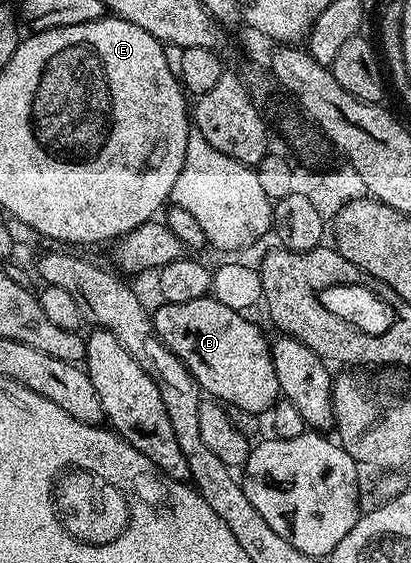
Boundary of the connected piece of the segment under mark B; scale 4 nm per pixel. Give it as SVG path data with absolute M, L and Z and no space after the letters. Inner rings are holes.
M214 296L188 302L163 302L153 310L155 332L161 341L181 359L195 377L200 391L207 390L212 399L227 406L245 408L245 412L263 416L280 401L279 381L275 371L275 357L271 355L271 342L234 305L218 302Z

